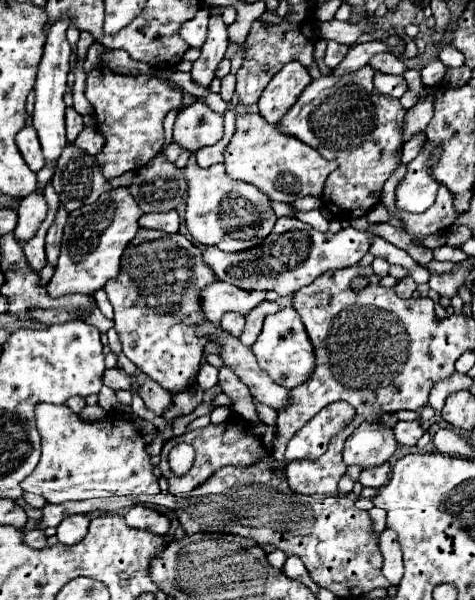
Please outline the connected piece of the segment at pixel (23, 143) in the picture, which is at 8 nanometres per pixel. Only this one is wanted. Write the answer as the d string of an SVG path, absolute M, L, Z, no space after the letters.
M26 125L24 131L16 135L16 145L32 171L40 171L40 167L44 167L44 155L40 151L40 141L36 139L36 129L32 125Z

